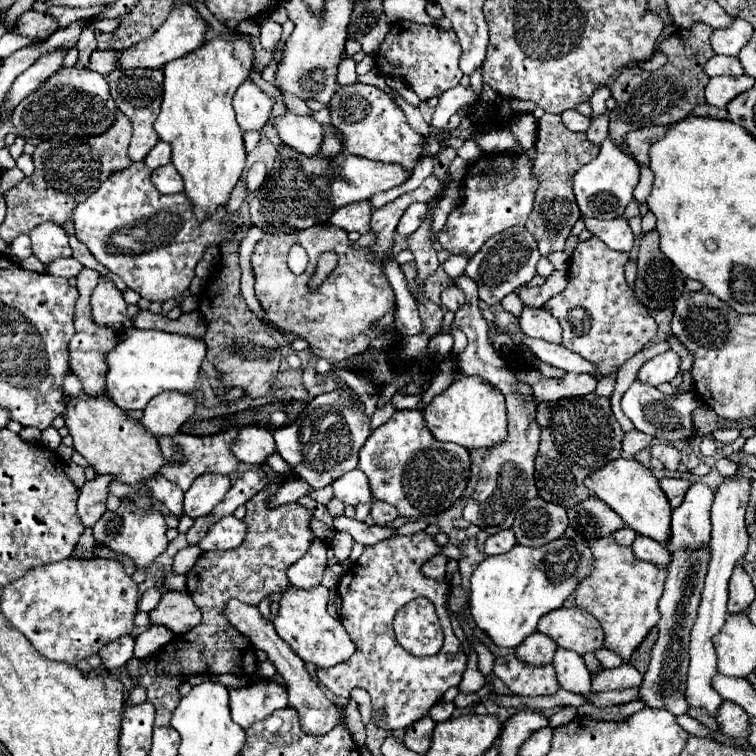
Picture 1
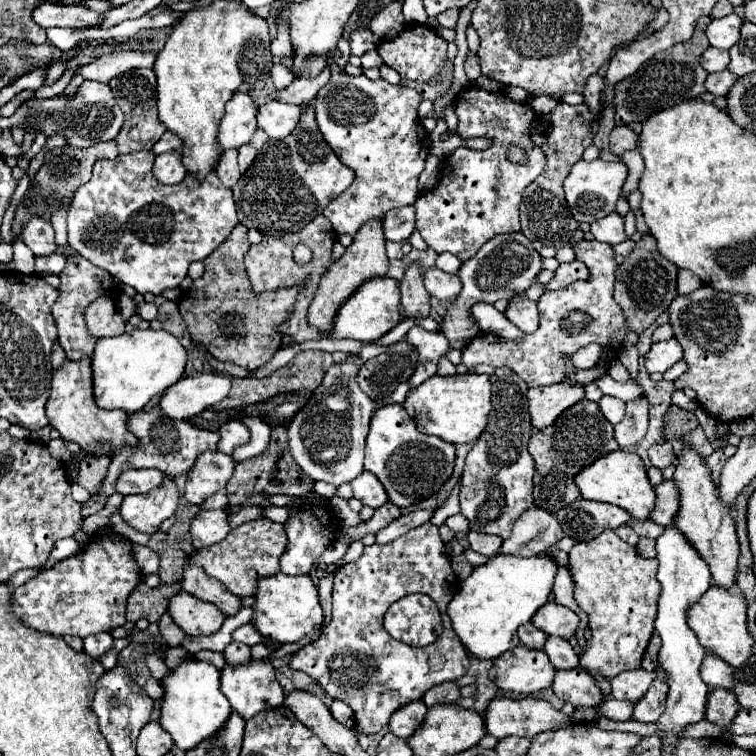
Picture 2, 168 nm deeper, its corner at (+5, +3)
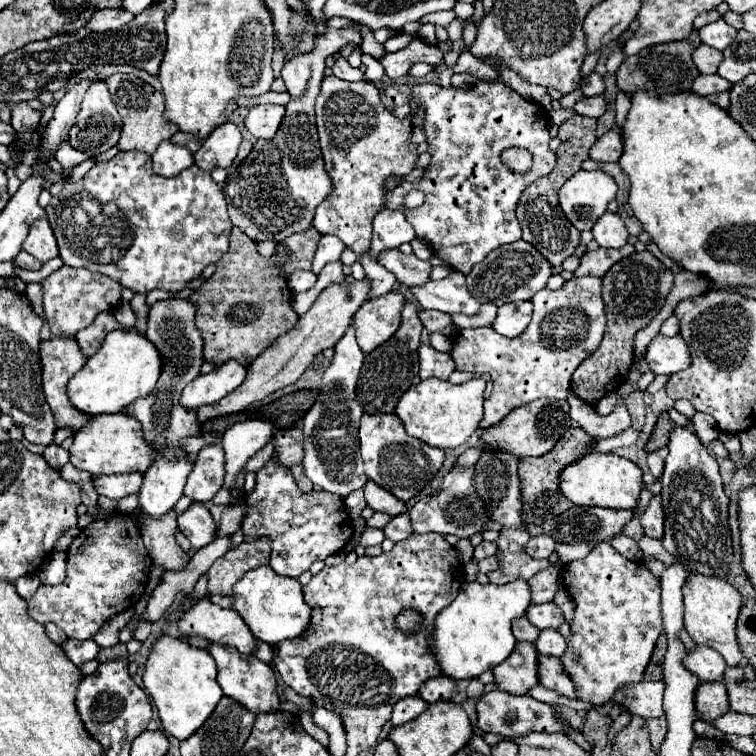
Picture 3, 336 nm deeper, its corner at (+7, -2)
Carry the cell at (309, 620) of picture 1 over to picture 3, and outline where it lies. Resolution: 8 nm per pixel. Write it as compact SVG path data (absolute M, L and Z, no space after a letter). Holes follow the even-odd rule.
M258 566L248 570L234 586L234 610L242 616L256 640L270 646L298 638L310 624L310 606L304 602L302 584L296 578L280 576L270 566Z

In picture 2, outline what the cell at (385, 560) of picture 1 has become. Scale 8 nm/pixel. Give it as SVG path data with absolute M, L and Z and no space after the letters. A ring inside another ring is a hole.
M426 523L418 529L412 529L410 533L402 535L400 539L386 543L386 545L372 545L364 549L364 555L354 561L354 563L346 563L344 567L340 567L334 573L334 589L332 589L332 619L328 623L328 627L324 629L322 637L306 647L302 647L300 651L296 651L292 655L294 665L290 661L290 667L304 671L306 675L310 675L332 699L340 699L346 705L352 707L354 711L354 733L360 735L372 735L382 731L392 713L396 709L400 709L402 705L410 703L410 701L418 701L424 697L426 689L444 683L444 681L456 681L458 677L466 675L468 671L468 653L466 649L462 649L462 643L458 641L458 637L452 633L452 625L450 625L450 617L446 615L446 605L450 603L450 599L456 593L458 587L458 577L454 575L452 567L450 567L450 557L446 555L446 543L440 539L438 527L432 523ZM412 593L424 593L430 595L432 601L436 603L436 607L440 609L442 615L442 623L444 623L444 631L442 635L426 645L426 647L412 647L406 645L394 637L390 637L382 625L382 619L388 611L388 607L404 597L404 595L412 595ZM430 663L440 663L438 669L434 669Z

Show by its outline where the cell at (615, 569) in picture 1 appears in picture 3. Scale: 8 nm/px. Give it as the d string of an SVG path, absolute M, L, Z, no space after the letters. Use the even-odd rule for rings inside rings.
M610 542L596 544L590 554L582 560L574 560L564 566L562 584L576 604L572 636L568 640L568 650L562 656L562 664L576 684L578 698L602 706L612 700L616 688L628 682L640 682L642 674L650 662L654 644L662 634L660 622L660 580L640 562L632 562L616 552Z

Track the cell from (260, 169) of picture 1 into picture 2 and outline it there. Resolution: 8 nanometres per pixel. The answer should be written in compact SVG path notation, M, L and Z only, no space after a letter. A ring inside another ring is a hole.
M244 145L238 149L238 165L242 171L246 171L250 167L250 161L256 157L256 149L252 145Z

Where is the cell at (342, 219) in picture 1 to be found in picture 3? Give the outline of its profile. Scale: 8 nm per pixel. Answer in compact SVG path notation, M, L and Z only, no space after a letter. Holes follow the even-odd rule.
M326 76L322 80L322 90L316 98L316 126L320 136L320 148L324 154L326 172L330 174L334 182L332 194L316 208L314 226L320 234L334 234L338 236L348 250L352 250L356 256L368 252L370 248L370 236L372 236L372 218L384 208L384 198L388 190L384 188L384 182L388 178L406 178L408 172L414 170L418 160L418 144L412 140L412 120L410 118L396 118L386 106L380 102L380 90L368 82L346 82L336 76Z

